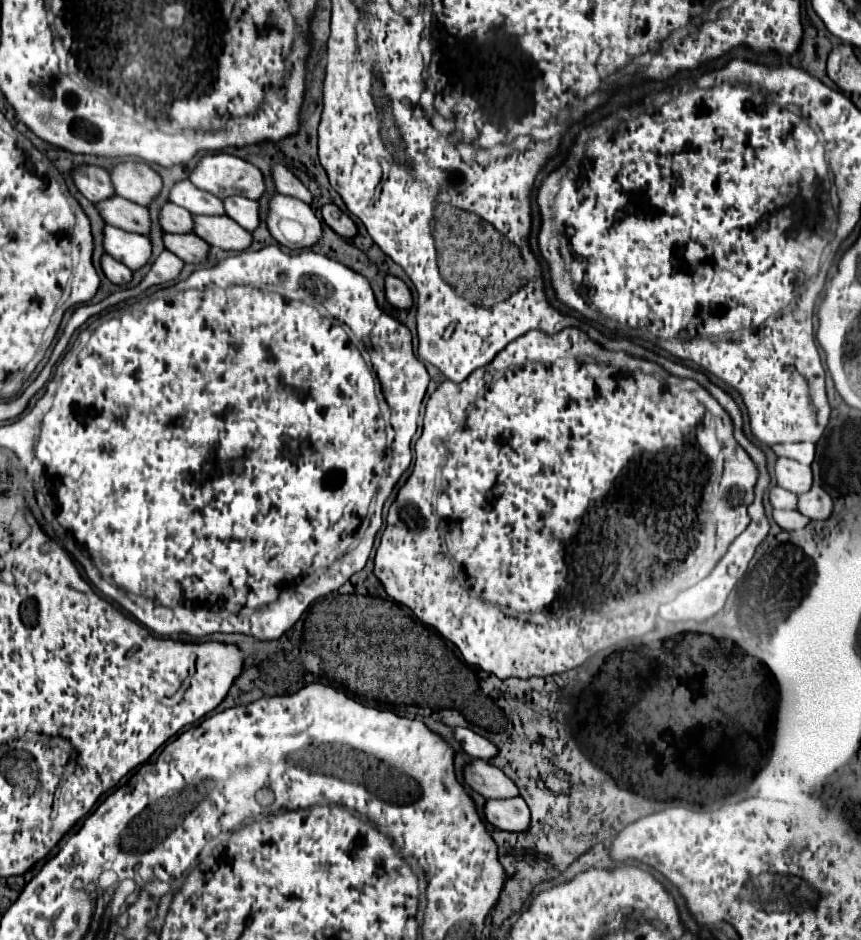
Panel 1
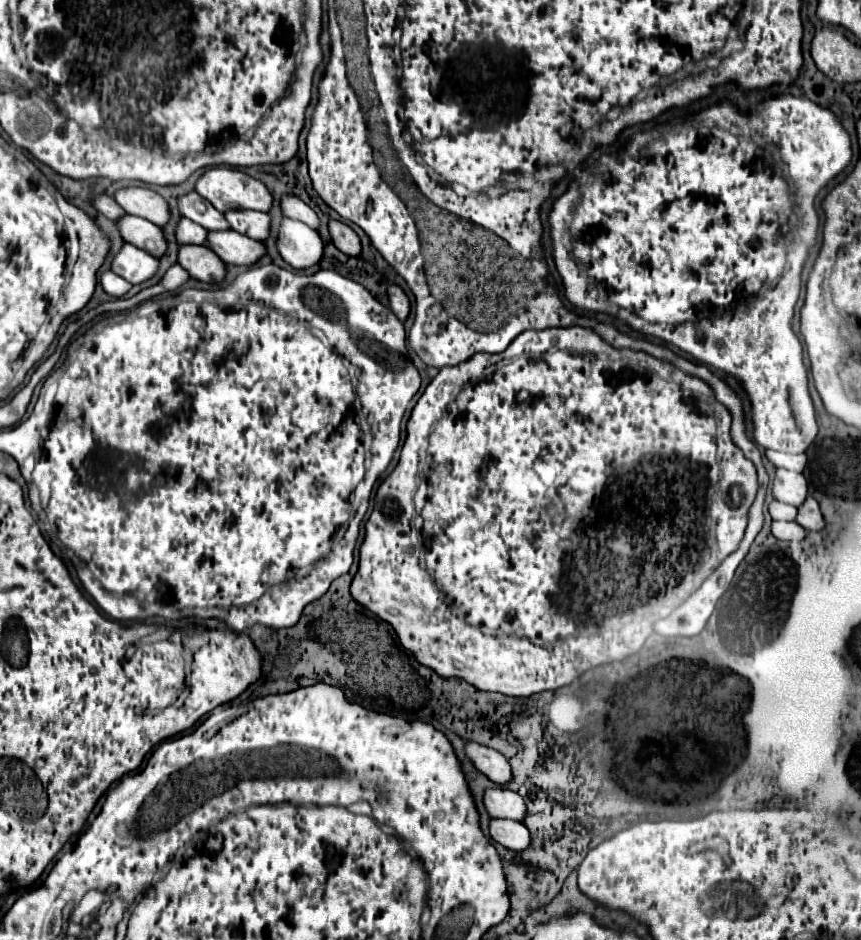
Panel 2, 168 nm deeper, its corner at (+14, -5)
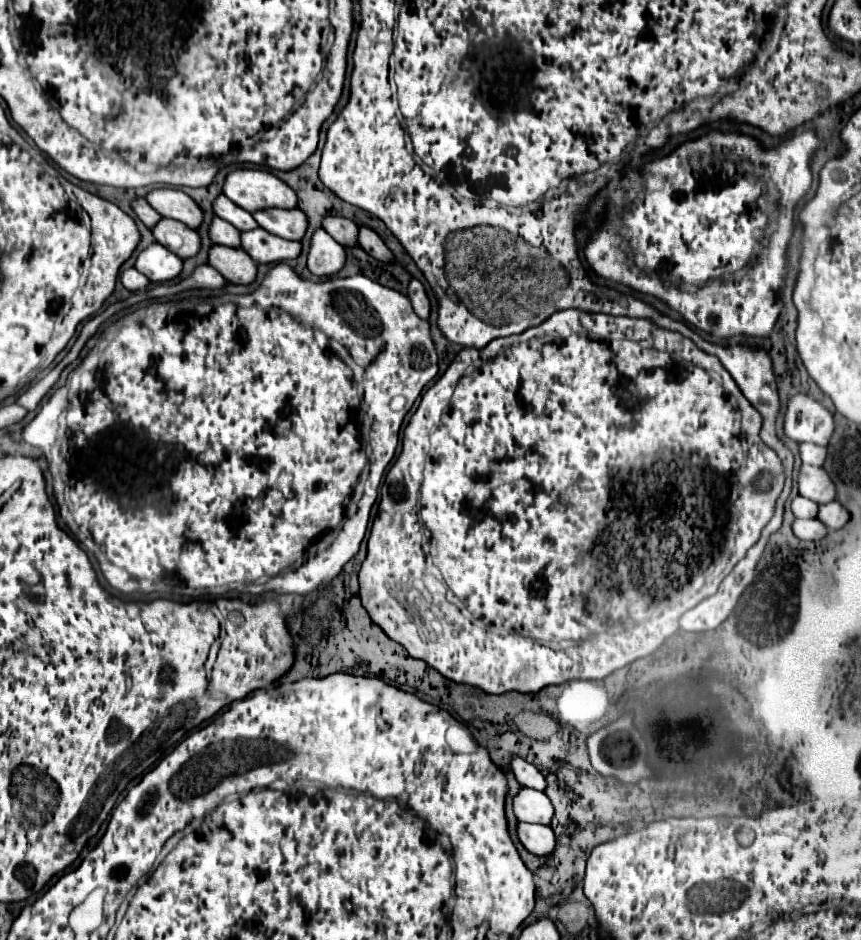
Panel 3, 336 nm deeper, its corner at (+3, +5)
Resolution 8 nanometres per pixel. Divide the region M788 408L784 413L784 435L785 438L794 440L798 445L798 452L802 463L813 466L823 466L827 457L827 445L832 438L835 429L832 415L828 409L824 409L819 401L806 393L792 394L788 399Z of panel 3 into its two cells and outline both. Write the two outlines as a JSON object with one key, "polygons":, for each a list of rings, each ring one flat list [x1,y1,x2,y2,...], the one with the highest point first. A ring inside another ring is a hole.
{"polygons":[[[806,393,792,394,784,413,785,438,827,446,835,429,832,415,819,401]],[[801,442,798,452,802,463,813,466,823,466,827,457,827,446,815,445,814,443]]]}

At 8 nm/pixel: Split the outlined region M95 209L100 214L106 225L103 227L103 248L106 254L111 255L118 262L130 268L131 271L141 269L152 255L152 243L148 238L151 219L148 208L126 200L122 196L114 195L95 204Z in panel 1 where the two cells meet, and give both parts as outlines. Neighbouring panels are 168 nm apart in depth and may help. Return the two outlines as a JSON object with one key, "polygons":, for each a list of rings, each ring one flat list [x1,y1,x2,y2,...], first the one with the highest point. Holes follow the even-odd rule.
{"polygons":[[[122,196,106,198,106,201,95,204,95,209,106,224,136,234,148,235,150,232,152,221,148,208]],[[110,224,103,227,102,244,106,254,125,264,131,271,141,269,152,255,148,235,123,231]]]}

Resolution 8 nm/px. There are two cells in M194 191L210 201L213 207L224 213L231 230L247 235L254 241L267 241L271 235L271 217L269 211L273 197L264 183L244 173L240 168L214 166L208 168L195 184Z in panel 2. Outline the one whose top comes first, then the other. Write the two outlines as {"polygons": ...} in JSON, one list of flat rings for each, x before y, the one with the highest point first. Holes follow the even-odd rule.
{"polygons":[[[214,166,208,168,195,184,194,191,210,201,221,213,234,210,252,210,268,213,273,205,273,197,264,183,244,173,240,168]],[[234,210,224,213,231,230,247,235,254,241,267,241,271,235,271,217,269,212,252,210]]]}

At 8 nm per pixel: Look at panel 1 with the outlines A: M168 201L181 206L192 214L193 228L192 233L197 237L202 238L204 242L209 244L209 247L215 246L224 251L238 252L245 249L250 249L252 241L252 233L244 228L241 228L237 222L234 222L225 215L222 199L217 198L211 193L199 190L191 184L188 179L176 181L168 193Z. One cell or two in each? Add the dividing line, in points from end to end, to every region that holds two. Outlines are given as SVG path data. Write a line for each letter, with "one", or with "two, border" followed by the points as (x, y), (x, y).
A: two, border (192, 215), (208, 214), (224, 215)

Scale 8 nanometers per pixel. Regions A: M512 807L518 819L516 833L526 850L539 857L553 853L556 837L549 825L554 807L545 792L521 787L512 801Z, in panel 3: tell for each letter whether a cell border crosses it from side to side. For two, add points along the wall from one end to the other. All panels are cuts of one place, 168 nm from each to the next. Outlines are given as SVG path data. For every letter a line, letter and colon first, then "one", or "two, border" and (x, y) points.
A: two, border (518, 822), (524, 820), (548, 825)

